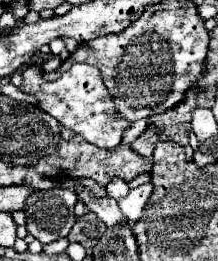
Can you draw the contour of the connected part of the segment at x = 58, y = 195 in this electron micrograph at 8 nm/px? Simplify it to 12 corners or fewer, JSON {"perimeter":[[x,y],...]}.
{"perimeter":[[59,185],[33,193],[23,207],[29,235],[67,237],[77,195]]}

